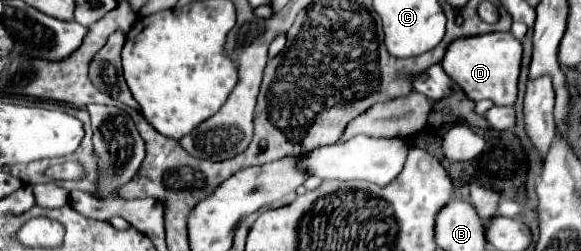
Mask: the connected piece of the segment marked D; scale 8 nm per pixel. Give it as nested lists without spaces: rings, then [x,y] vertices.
[[[486,33],[452,41],[440,65],[466,95],[472,95],[468,99],[490,99],[494,105],[514,105],[518,91],[516,83],[520,73],[520,59],[522,45],[512,33]]]

